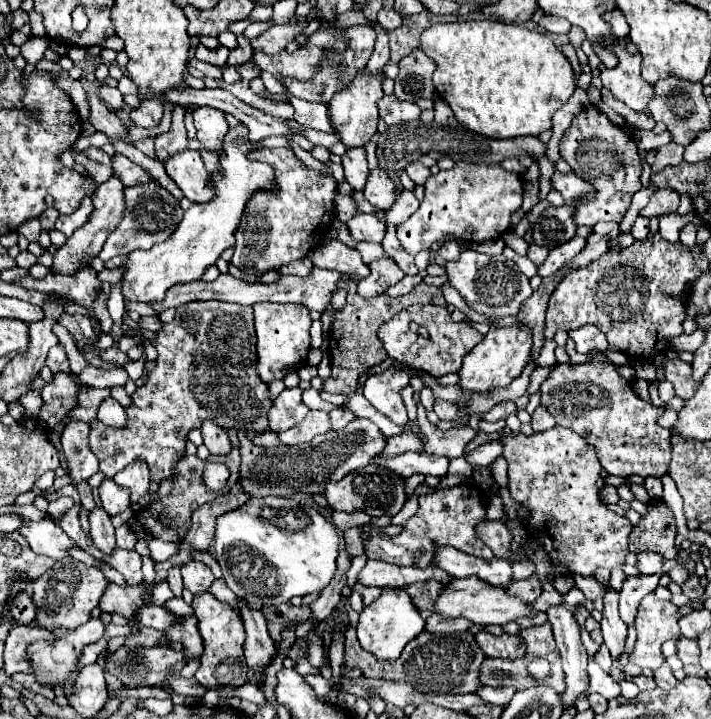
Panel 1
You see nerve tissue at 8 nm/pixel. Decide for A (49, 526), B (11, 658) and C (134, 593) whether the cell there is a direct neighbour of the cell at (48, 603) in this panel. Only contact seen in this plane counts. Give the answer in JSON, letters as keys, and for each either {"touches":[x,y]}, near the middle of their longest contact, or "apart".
{"A":{"touches":[63,559]},"B":{"touches":[40,626]},"C":{"touches":[102,594]}}

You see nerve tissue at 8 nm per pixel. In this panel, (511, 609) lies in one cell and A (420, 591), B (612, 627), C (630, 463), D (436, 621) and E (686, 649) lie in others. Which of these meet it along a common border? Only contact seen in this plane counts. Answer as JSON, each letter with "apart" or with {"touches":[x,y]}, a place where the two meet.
{"A":{"touches":[436,598]},"B":"apart","C":"apart","D":{"touches":[452,618]},"E":"apart"}

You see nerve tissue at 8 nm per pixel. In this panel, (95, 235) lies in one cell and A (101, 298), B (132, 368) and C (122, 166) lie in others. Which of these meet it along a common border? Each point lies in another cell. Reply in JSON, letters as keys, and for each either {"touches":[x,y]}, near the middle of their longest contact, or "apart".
{"A":{"touches":[68,274]},"B":"apart","C":{"touches":[118,179]}}

